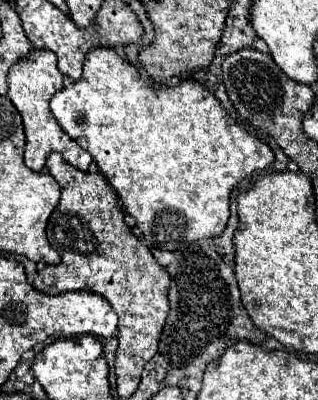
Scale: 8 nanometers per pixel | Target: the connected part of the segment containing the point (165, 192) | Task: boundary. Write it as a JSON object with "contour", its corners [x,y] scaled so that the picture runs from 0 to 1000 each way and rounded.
{"contour":[[[362,123],[280,128],[255,203],[167,238],[160,278],[192,323],[292,393],[393,528],[431,553],[450,598],[506,628],[563,628],[626,598],[689,593],[720,548],[726,478],[770,443],[858,413],[858,378],[752,318],[638,213],[594,203],[550,218],[469,213],[431,168],[381,148]]]}

